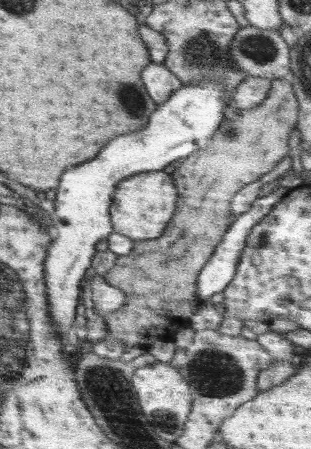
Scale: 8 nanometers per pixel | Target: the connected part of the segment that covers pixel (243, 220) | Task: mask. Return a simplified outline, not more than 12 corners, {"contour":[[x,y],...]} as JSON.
{"contour":[[278,187],[233,218],[198,275],[200,302],[233,279],[252,227],[291,189]]}

